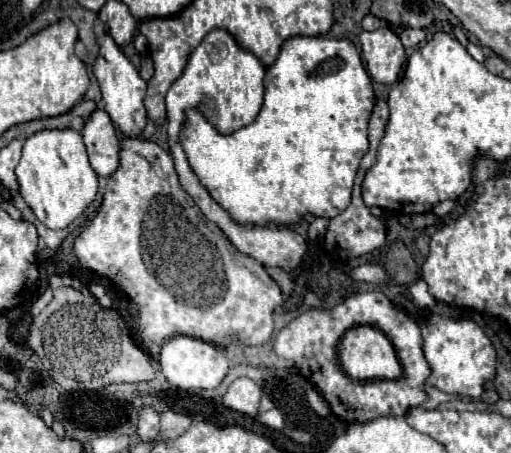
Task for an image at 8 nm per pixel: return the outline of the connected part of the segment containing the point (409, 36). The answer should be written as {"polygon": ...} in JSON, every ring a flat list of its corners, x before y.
{"polygon":[[404,29,400,33,400,39,402,39,404,47,416,47,426,39,426,33,424,33,424,29]]}

